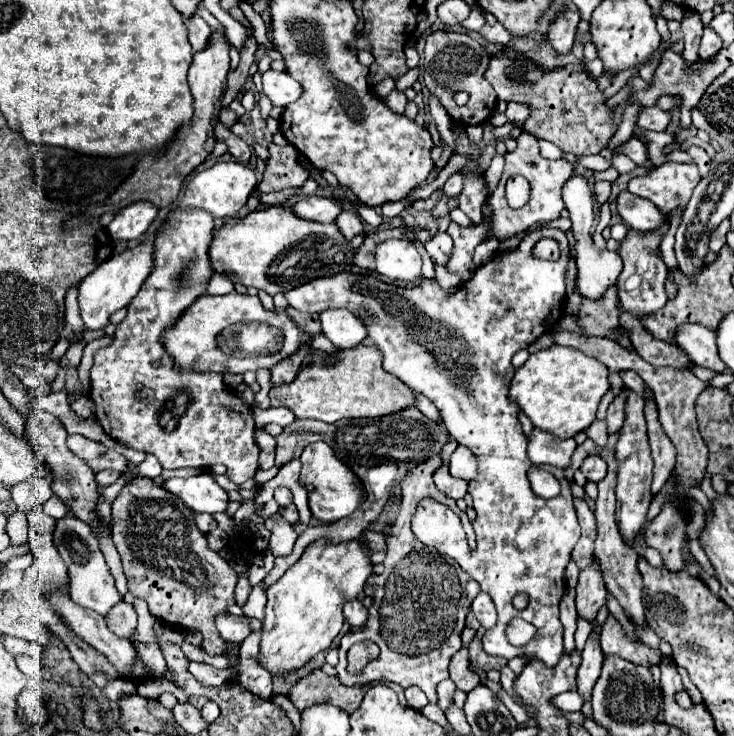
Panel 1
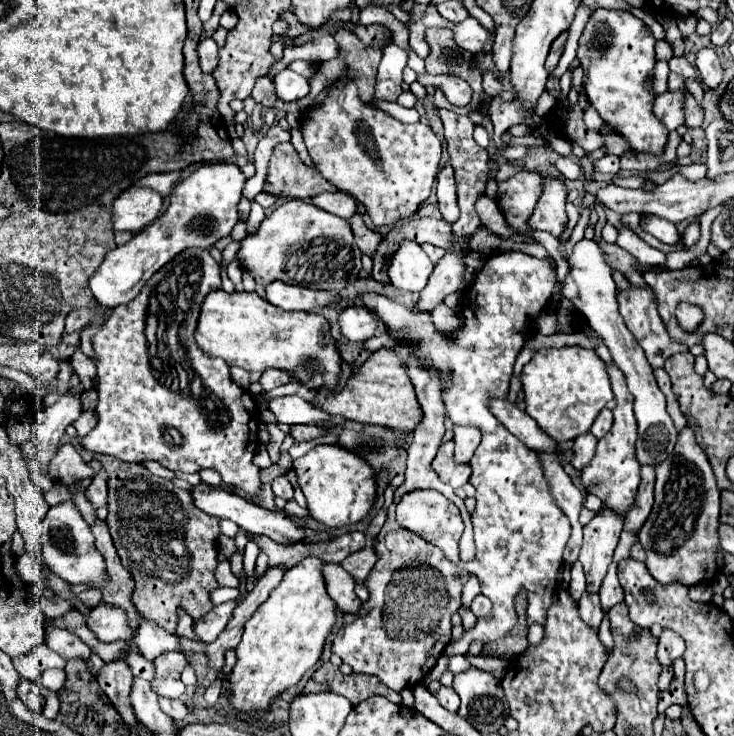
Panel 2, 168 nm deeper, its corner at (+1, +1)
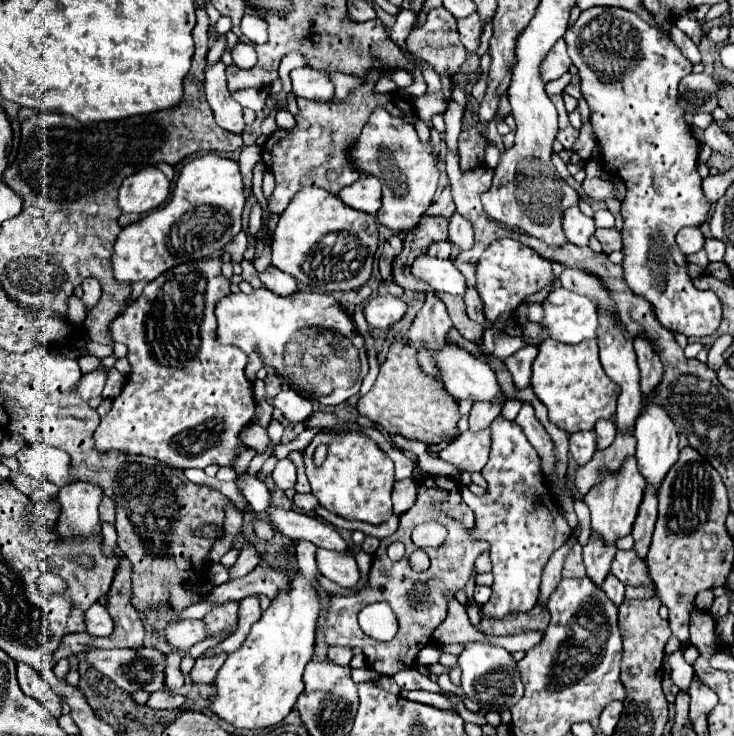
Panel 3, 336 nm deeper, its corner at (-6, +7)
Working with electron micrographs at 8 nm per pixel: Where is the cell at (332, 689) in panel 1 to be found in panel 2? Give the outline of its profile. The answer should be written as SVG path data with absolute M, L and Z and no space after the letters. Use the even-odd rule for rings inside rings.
M324 663L320 669L316 669L314 673L316 681L322 683L330 683L332 691L338 695L344 695L346 699L350 699L352 705L362 703L364 699L372 697L372 695L384 695L388 701L392 703L400 703L400 693L390 691L382 681L370 677L370 675L360 675L360 673L352 673L352 675L342 675L340 669L332 663Z

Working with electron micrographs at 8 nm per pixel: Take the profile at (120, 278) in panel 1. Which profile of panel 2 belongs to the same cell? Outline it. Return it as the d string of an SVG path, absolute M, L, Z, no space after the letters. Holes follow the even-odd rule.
M206 163L178 181L170 193L170 205L154 223L138 231L128 243L106 253L100 269L90 277L90 289L100 307L118 307L130 303L146 281L170 259L186 249L208 249L222 237L230 235L238 221L236 205L242 197L246 177L238 165Z

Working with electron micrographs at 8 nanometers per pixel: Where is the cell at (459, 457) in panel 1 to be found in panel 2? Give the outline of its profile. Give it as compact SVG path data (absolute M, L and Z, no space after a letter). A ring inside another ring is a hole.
M454 425L454 443L456 443L456 459L460 463L466 463L472 459L478 443L482 439L482 433L478 427L472 425Z

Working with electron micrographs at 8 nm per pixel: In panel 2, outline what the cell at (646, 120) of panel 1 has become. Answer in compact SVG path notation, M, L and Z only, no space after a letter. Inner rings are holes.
M666 91L654 101L654 115L666 125L668 131L684 125L684 91Z

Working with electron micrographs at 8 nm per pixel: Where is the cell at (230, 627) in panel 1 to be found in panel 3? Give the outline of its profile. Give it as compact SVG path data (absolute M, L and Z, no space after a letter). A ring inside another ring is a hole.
M183 619L177 621L175 625L165 629L167 641L177 647L177 649L189 649L195 643L201 643L207 633L205 633L205 621L201 619Z

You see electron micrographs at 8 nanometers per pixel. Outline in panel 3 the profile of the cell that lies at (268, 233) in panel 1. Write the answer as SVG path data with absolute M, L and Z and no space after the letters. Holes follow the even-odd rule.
M363 175L337 195L319 187L301 189L281 213L275 227L275 235L271 239L271 265L317 291L333 293L359 289L371 277L373 257L377 251L377 221L373 215L379 207L381 183L375 177Z

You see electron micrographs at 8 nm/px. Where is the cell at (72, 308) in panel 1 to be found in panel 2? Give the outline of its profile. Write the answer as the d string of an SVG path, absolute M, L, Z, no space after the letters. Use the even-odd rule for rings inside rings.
M76 351L72 355L72 367L74 367L76 375L80 377L84 391L96 389L96 363L92 359L88 359L82 351Z

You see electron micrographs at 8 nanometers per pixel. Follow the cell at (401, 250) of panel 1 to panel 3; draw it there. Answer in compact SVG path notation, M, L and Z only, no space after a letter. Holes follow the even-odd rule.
M425 251L425 253L421 253L421 257L417 257L413 261L411 273L417 279L429 283L437 291L453 293L453 295L463 295L465 293L465 279L449 259L431 257Z

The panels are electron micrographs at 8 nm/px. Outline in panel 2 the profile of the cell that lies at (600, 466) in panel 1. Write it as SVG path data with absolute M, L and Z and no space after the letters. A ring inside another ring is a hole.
M590 433L578 435L572 441L572 459L570 459L570 465L576 471L580 471L586 463L590 463L590 459L594 457L594 451L596 451L596 443L598 443L598 439L594 439L594 435L590 435Z

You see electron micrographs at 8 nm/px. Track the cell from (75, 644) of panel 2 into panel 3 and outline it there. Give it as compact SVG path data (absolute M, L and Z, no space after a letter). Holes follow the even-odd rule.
M91 647L85 653L85 661L129 693L133 693L137 689L145 689L149 693L163 689L165 653L161 653L157 649L141 647L141 649L133 651L133 649L97 649L97 647Z

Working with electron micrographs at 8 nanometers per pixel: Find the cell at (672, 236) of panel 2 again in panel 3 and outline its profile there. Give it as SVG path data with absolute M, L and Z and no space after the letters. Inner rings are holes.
M685 227L685 229L681 229L681 231L677 233L675 241L677 241L679 249L681 249L685 255L689 255L689 253L697 253L697 251L703 249L705 237L703 237L703 233L701 233L697 227Z

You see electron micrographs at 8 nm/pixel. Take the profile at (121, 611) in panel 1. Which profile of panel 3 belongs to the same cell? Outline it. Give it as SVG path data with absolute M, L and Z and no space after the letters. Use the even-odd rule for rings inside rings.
M95 603L87 609L85 625L87 625L87 633L95 635L95 637L105 637L105 635L113 633L113 619L111 619L107 607L101 603Z

